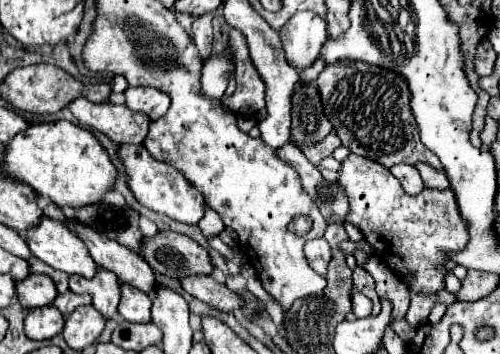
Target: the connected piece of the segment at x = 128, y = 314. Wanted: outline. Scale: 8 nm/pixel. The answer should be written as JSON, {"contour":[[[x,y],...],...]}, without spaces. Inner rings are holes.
{"contour":[[[121,284],[121,304],[119,314],[123,320],[133,324],[151,322],[151,298],[141,290]]]}

